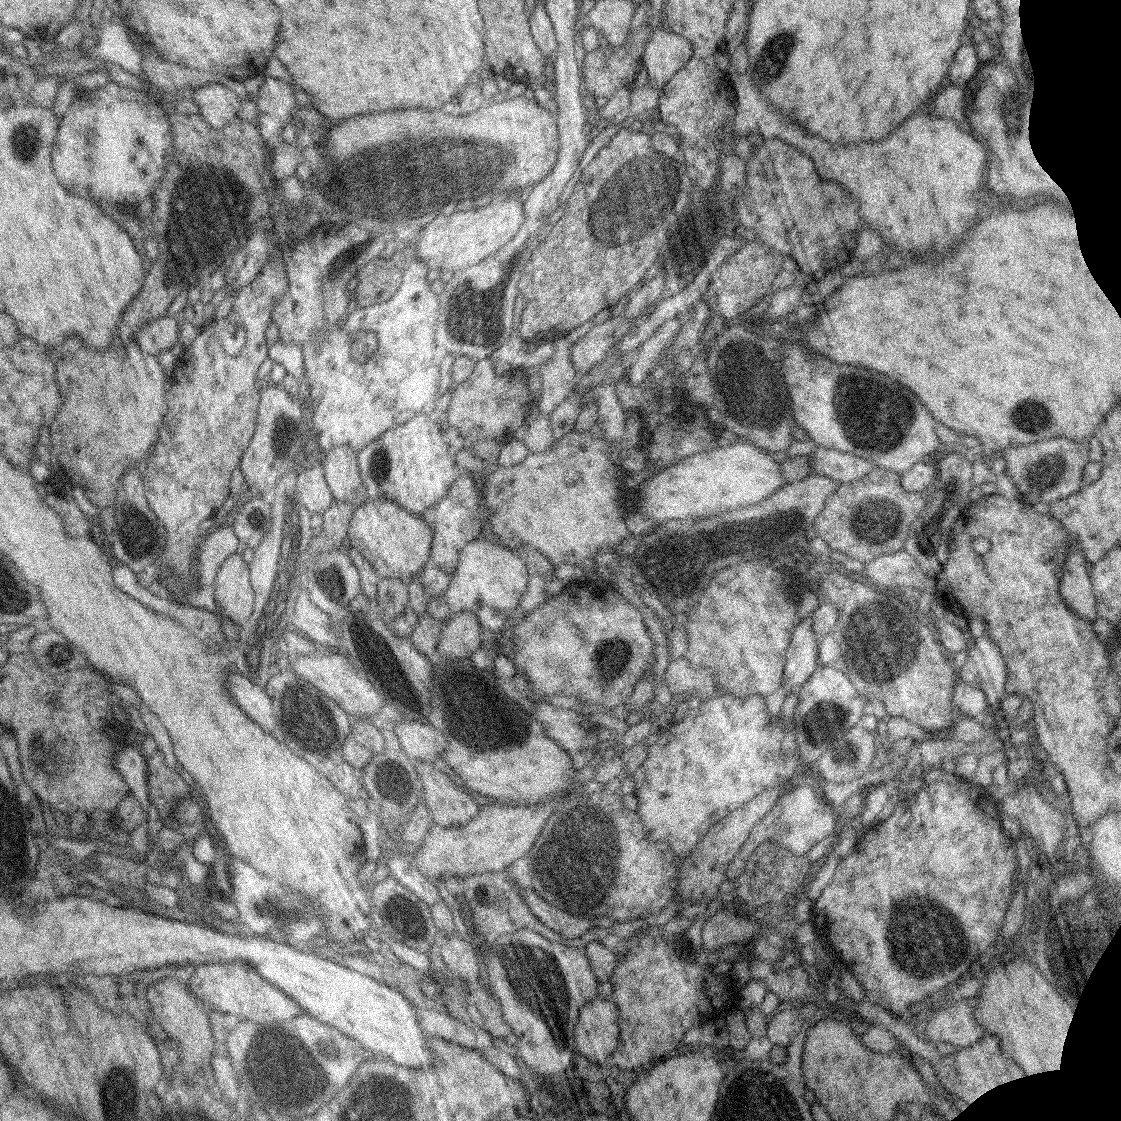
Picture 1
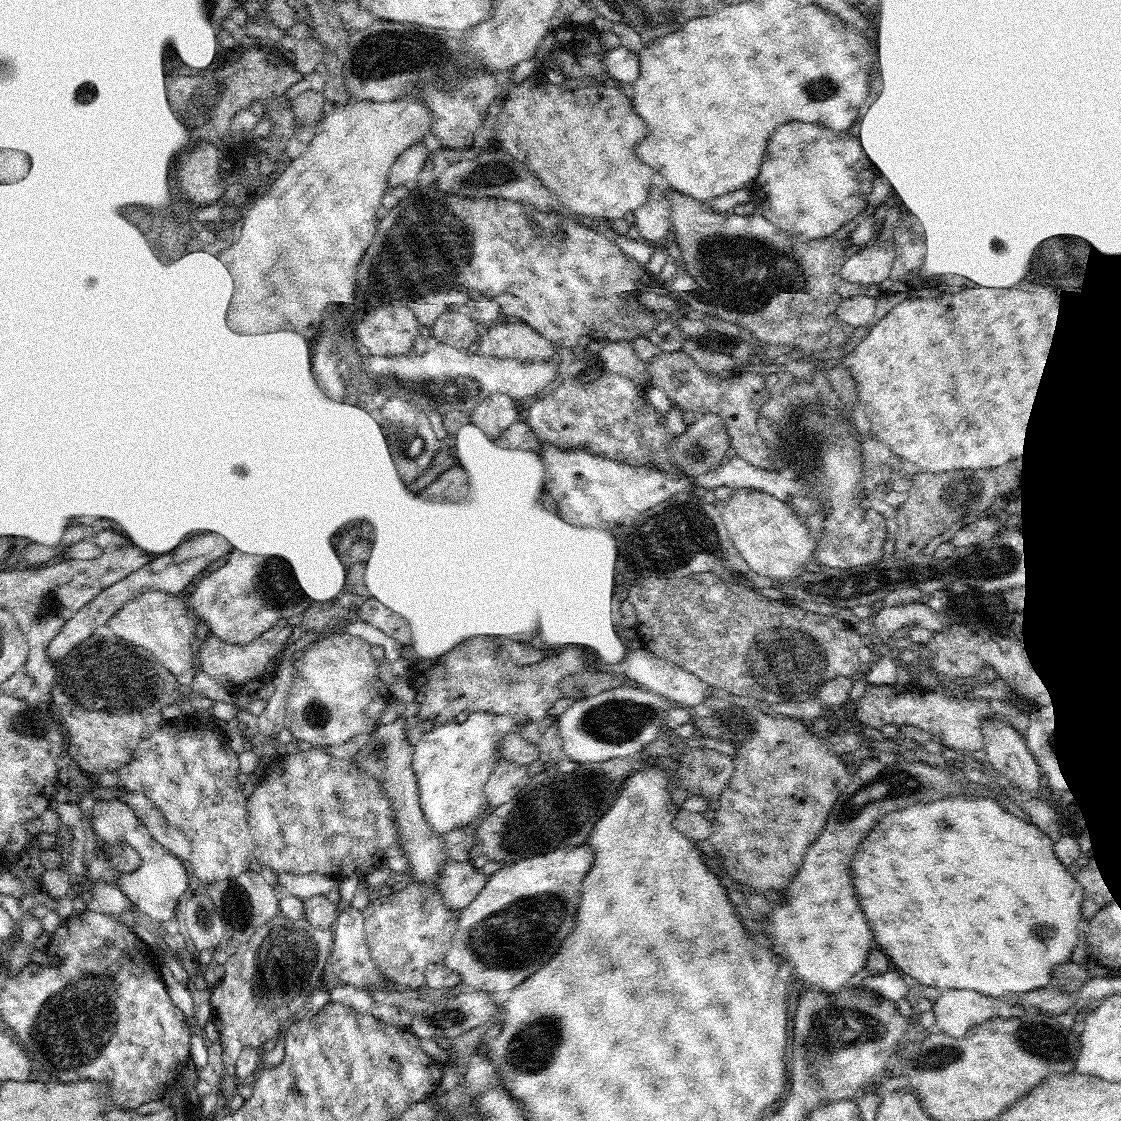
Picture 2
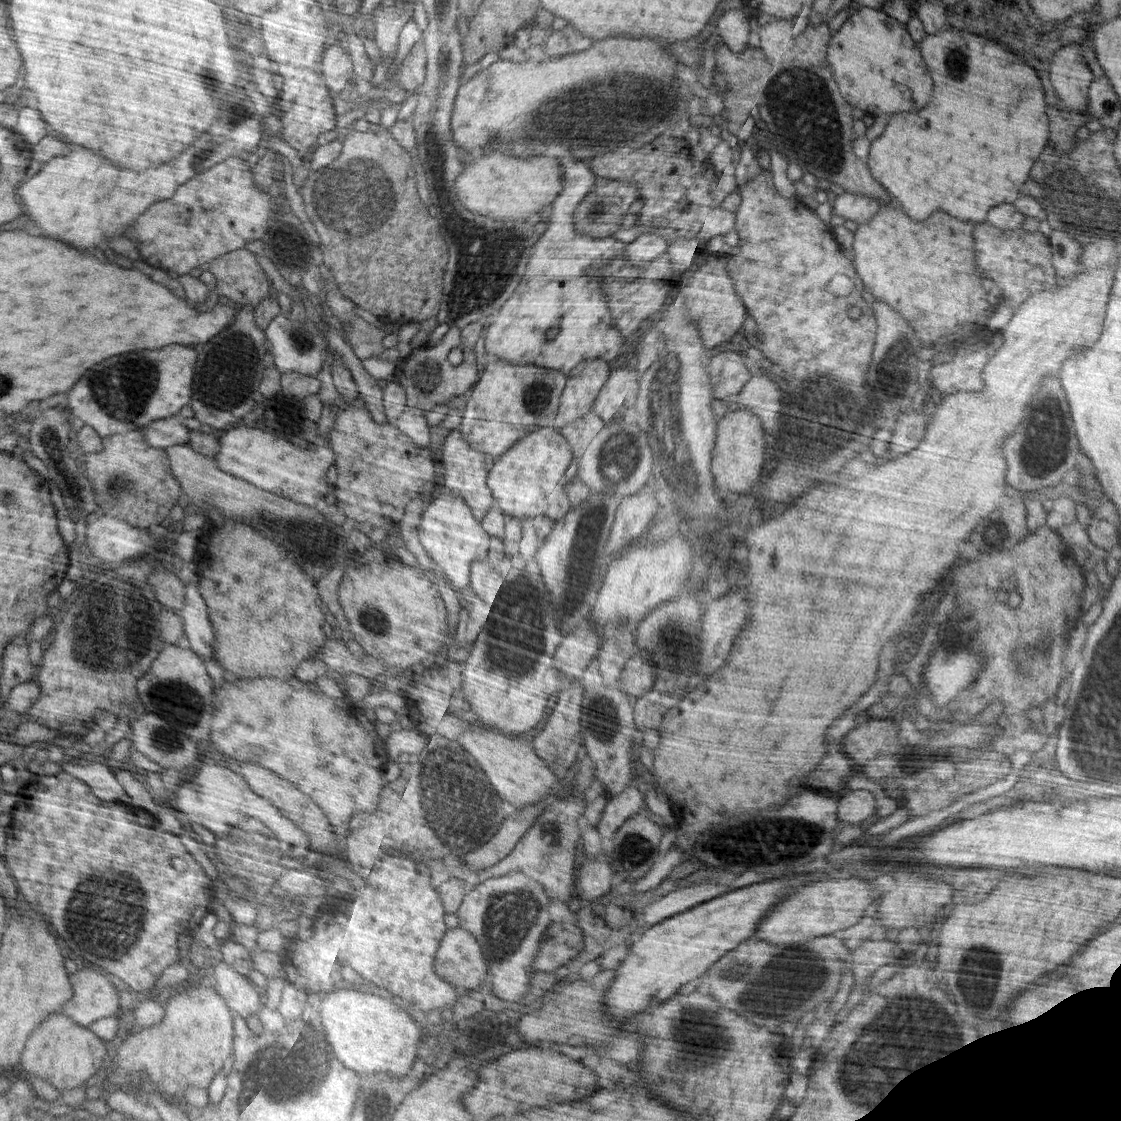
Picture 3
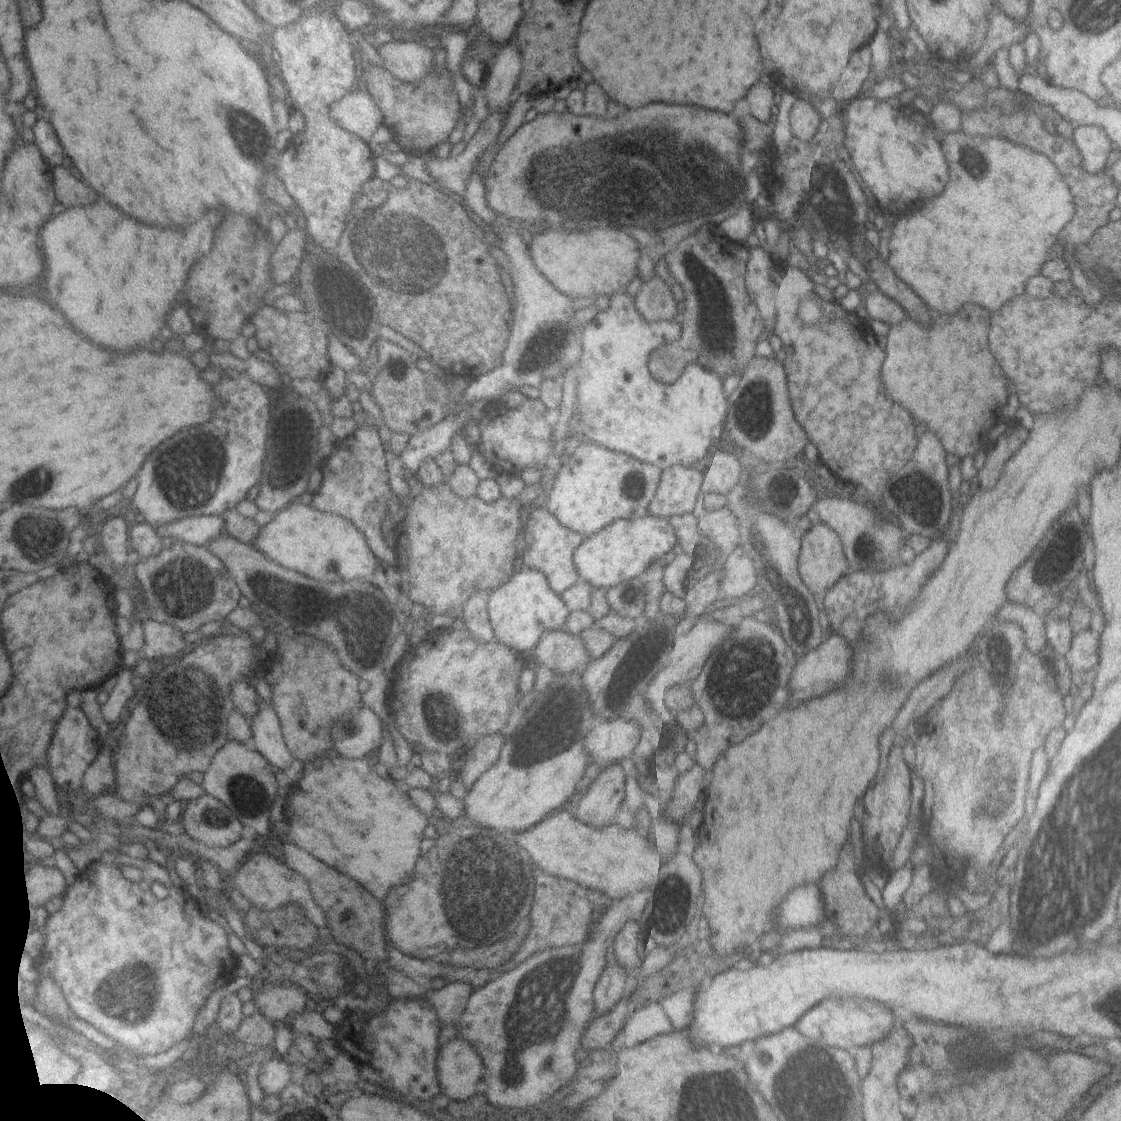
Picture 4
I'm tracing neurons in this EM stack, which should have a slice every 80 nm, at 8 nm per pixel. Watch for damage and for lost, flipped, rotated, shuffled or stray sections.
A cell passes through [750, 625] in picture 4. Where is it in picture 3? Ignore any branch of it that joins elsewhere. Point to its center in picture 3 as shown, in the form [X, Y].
[671, 643]

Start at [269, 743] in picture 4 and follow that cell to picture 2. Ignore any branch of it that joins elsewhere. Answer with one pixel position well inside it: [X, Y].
[305, 885]

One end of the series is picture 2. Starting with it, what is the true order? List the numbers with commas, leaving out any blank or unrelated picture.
2, 3, 1, 4

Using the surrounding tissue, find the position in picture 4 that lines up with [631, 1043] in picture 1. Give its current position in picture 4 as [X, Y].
[427, 1077]

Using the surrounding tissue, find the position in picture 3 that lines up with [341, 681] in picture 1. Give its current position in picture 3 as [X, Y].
[625, 597]

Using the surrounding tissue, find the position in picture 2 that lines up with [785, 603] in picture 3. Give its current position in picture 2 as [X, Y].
[266, 309]

